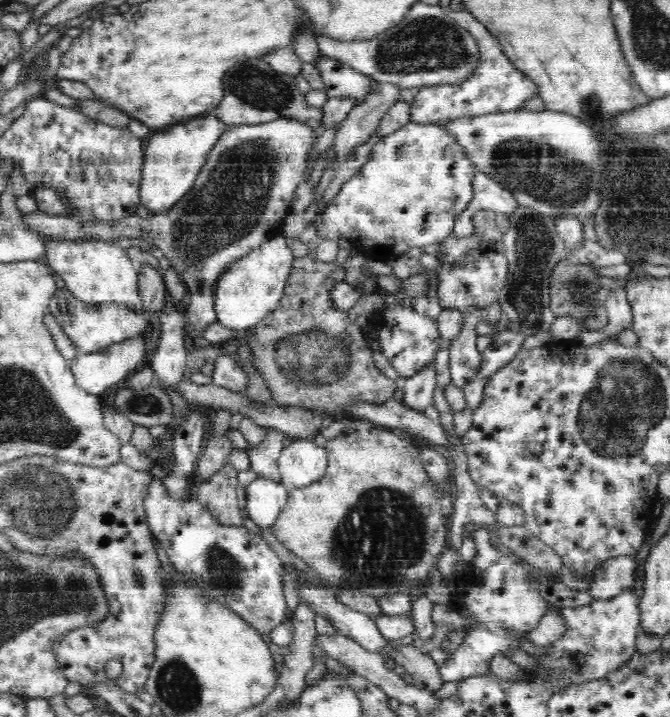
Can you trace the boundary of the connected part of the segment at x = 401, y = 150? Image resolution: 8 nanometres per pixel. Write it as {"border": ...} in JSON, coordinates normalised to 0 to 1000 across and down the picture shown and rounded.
{"border":[[[609,172],[604,177],[584,184],[557,206],[552,222],[537,241],[519,248],[501,276],[484,298],[475,300],[467,314],[473,332],[490,332],[491,338],[528,342],[549,363],[582,364],[606,354],[616,343],[631,346],[654,340],[676,326],[682,303],[697,293],[707,271],[706,252],[712,236],[694,219],[682,197],[655,173]]]}

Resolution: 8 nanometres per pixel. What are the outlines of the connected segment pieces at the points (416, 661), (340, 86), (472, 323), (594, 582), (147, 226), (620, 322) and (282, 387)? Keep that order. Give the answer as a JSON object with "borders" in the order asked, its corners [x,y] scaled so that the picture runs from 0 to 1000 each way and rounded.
{"borders":[[[[584,895],[567,912],[575,918],[588,918],[594,933],[603,934],[618,948],[636,955],[640,965],[648,967],[664,954],[654,939],[655,929],[651,927],[651,923],[615,900],[597,902],[591,895]]],[[[479,75],[473,96],[485,117],[490,135],[521,137],[534,146],[540,145],[552,131],[555,119],[552,110],[512,85]]],[[[704,432],[691,439],[691,453],[684,470],[670,485],[670,512],[676,538],[690,541],[713,523],[718,491],[710,485],[710,452],[719,446],[722,432]]],[[[921,775],[896,787],[881,812],[885,837],[918,833],[943,820],[949,806],[948,775]]],[[[433,162],[413,163],[391,173],[358,173],[342,174],[334,188],[328,190],[321,209],[315,212],[310,226],[303,234],[303,240],[293,251],[291,261],[275,272],[267,283],[257,290],[246,291],[233,301],[197,301],[176,311],[115,311],[100,303],[76,301],[58,294],[49,298],[34,300],[34,310],[39,310],[45,319],[54,322],[60,329],[72,328],[85,333],[116,336],[125,329],[142,332],[143,336],[166,338],[176,332],[225,332],[228,340],[242,349],[246,370],[255,370],[267,389],[278,399],[279,410],[284,410],[284,430],[279,430],[278,441],[284,449],[284,466],[287,471],[303,470],[309,457],[316,450],[324,449],[321,434],[319,399],[324,399],[330,384],[339,377],[342,368],[349,365],[393,338],[406,331],[421,328],[418,321],[412,321],[415,307],[421,310],[424,301],[430,298],[430,290],[439,279],[439,266],[451,252],[451,245],[457,240],[457,223],[466,209],[469,190],[466,177],[451,169],[445,169]]],[[[931,403],[907,406],[907,452],[901,457],[885,464],[873,464],[867,467],[872,481],[884,483],[896,476],[909,476],[910,473],[922,473],[925,462],[934,456],[942,457],[945,448],[945,435],[936,417]]],[[[449,349],[436,364],[434,375],[416,428],[366,460],[366,478],[373,484],[376,508],[403,545],[403,563],[455,569],[490,582],[513,582],[513,572],[537,558],[567,565],[585,556],[588,544],[594,537],[599,538],[599,531],[588,531],[564,516],[551,483],[552,474],[540,456],[531,446],[522,445],[519,434],[501,431],[499,420],[493,417],[494,406],[507,393],[513,393],[515,377],[510,368],[503,364],[481,365],[470,349]]]]}

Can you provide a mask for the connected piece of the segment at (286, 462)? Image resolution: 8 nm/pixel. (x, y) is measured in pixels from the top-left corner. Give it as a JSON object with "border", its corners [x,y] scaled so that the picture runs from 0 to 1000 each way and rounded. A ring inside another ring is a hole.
{"border":[[[464,611],[443,612],[424,623],[413,642],[419,669],[430,681],[451,681],[470,674],[484,664],[488,653],[488,633],[485,623],[478,623]]]}

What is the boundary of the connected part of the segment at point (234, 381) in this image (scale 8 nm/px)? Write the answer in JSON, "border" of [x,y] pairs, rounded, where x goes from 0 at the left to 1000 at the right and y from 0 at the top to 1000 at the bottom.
{"border":[[[345,495],[324,497],[319,503],[316,536],[366,550],[370,526],[355,505]]]}

